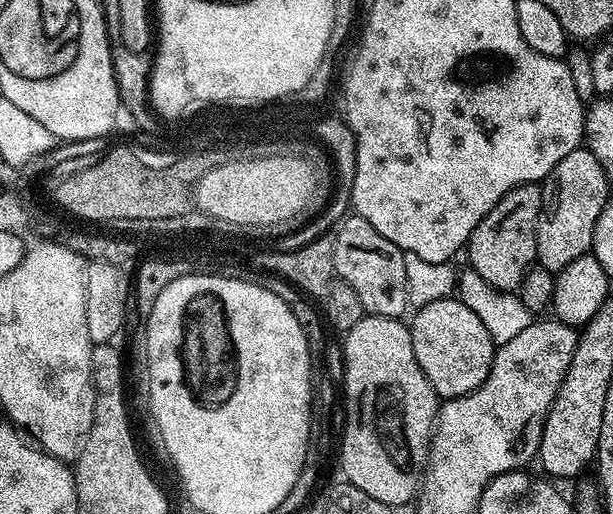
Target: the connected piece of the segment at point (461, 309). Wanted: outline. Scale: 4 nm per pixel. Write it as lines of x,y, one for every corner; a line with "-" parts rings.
454,295
419,308
414,314
414,322
411,320
408,325
412,351
416,351
416,361
439,398
463,397
476,391
488,379
496,348
480,318

